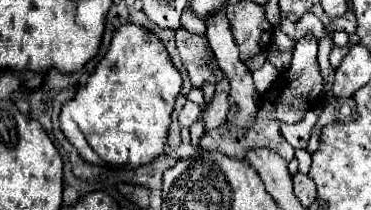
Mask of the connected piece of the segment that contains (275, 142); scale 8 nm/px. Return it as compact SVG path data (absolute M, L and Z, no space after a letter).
M304 36L304 38L296 40L294 50L292 50L292 62L290 62L288 70L282 76L278 76L278 80L272 84L272 88L266 94L262 94L258 116L256 116L254 124L244 132L244 136L242 138L226 138L224 126L220 126L214 132L206 132L202 136L202 140L200 140L200 146L204 150L224 152L230 158L244 158L246 150L266 146L266 148L276 150L284 160L290 162L294 158L294 148L282 136L280 126L282 124L296 124L296 122L300 122L302 116L310 108L322 106L322 100L324 100L322 98L324 80L322 80L322 74L320 74L320 68L318 68L316 54L318 54L318 40L314 36Z

